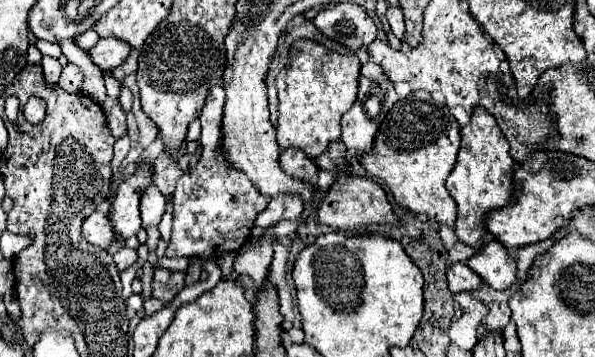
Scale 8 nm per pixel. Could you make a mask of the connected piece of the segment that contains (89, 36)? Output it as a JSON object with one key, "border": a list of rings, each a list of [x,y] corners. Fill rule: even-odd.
{"border":[[[91,28],[91,30],[83,32],[83,34],[75,40],[75,46],[79,46],[81,50],[87,50],[87,48],[93,48],[97,40],[99,40],[99,34],[97,34],[97,32],[93,32],[93,28]]]}

